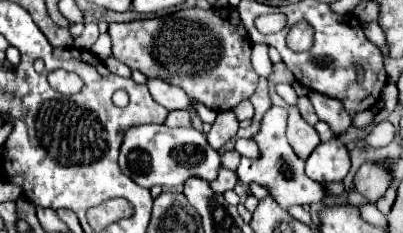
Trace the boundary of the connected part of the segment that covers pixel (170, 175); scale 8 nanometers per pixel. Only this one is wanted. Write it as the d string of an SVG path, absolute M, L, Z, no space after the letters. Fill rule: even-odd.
M140 125L128 129L128 133L124 135L124 143L120 149L120 169L134 183L140 183L140 187L146 189L152 189L154 185L178 187L184 185L184 179L190 177L200 177L212 183L218 177L220 155L194 127L170 129L166 125Z

